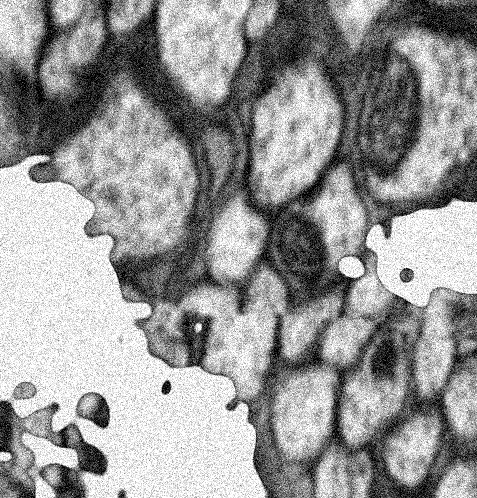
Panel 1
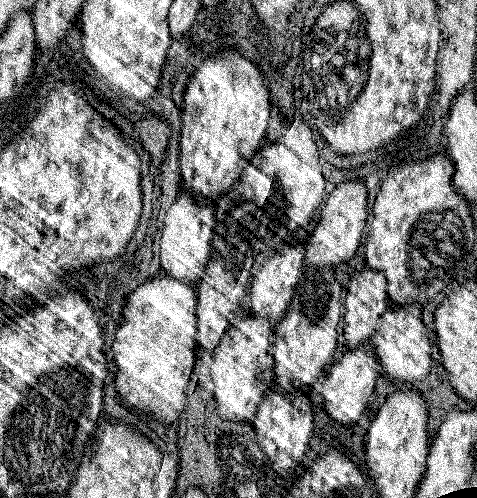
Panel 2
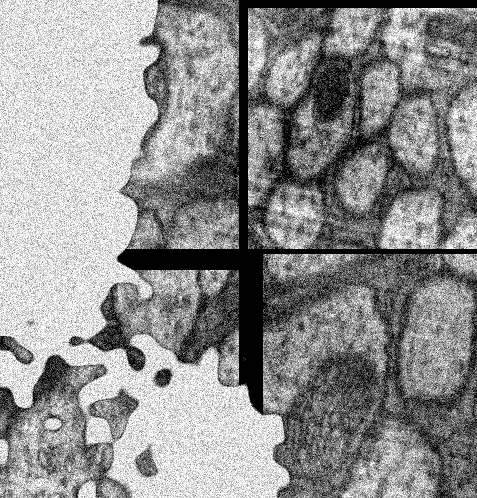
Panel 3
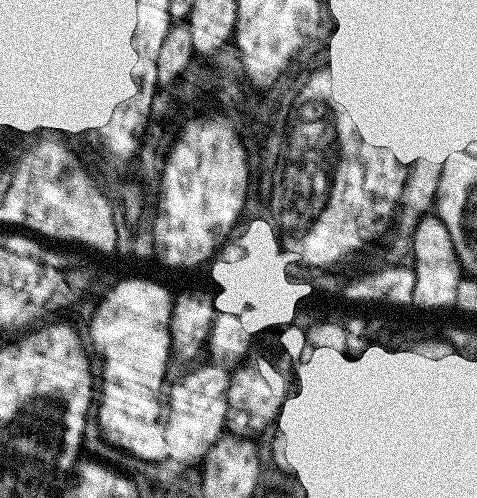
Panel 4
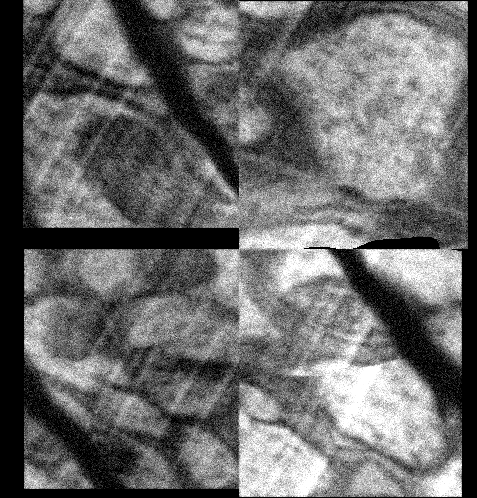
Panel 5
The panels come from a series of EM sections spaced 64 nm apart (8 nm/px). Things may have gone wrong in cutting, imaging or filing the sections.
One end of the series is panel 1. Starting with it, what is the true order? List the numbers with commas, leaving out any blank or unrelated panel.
1, 5, 3, 2, 4

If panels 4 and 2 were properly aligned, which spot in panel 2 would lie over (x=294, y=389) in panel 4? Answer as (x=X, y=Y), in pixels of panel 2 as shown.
(x=341, y=345)

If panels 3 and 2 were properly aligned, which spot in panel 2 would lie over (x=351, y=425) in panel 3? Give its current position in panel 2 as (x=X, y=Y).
(x=71, y=425)

